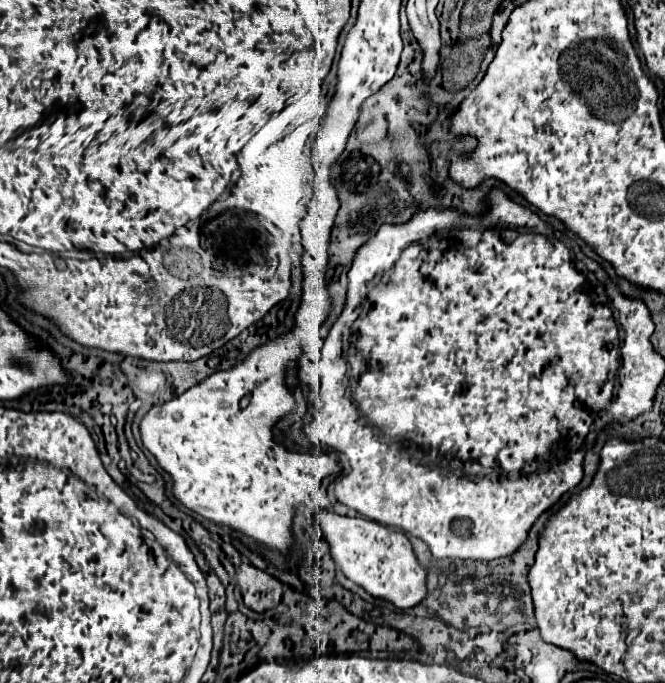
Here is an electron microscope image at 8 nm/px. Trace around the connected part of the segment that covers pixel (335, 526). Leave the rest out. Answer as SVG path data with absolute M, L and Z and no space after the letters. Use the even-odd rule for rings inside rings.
M319 509L313 515L315 525L323 533L329 543L331 557L345 573L347 579L355 581L363 589L367 589L373 597L381 597L391 601L397 609L409 609L425 597L425 569L417 563L413 555L413 547L405 533L391 531L371 519L363 517L343 517L331 509Z

